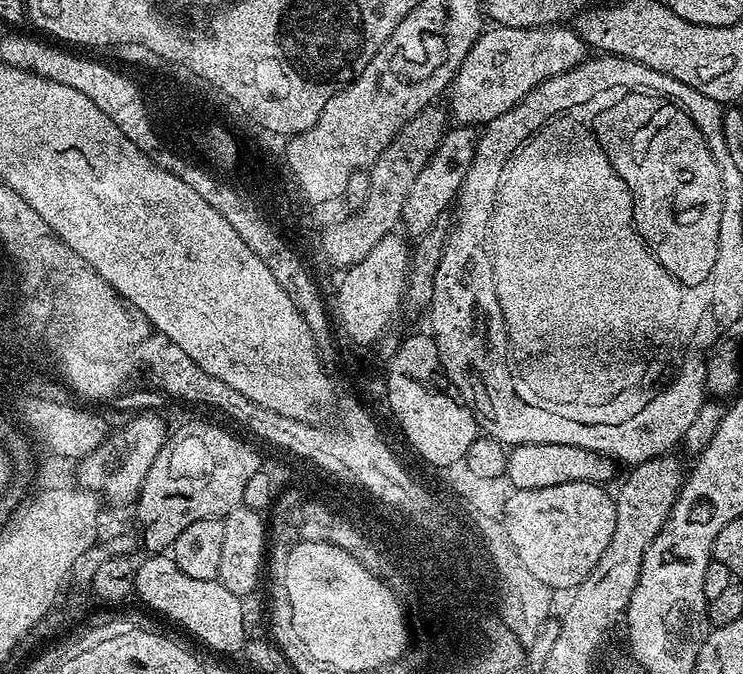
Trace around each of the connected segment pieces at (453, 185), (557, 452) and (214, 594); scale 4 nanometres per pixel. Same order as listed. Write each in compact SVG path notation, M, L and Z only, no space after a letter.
M452 126L444 133L432 157L419 171L418 178L414 180L410 192L406 195L406 204L402 206L400 224L409 237L426 234L426 230L430 230L430 226L434 226L434 222L438 222L438 218L445 216L455 205L462 178L466 178L466 170L476 153L477 139L477 129L472 126Z
M518 444L508 453L506 475L515 489L542 490L543 487L562 486L563 483L594 483L604 486L608 484L607 480L617 479L616 468L617 465L609 456L594 450L582 450L582 446Z
M152 554L149 560L136 564L135 595L140 595L144 604L149 604L156 612L169 616L176 624L181 624L192 636L197 636L208 648L216 652L236 652L243 649L246 641L244 634L244 604L241 597L230 594L219 579L203 580L182 574L173 562L171 555Z

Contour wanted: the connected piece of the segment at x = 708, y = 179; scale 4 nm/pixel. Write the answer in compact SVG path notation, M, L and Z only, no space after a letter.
M629 91L622 100L614 103L610 108L602 111L596 118L594 123L594 135L596 140L602 146L602 150L606 154L606 158L610 158L610 166L614 166L614 170L618 174L618 178L622 178L622 182L626 182L626 186L630 190L633 202L633 222L636 224L640 236L644 239L649 251L657 256L659 261L663 261L663 265L670 270L670 274L674 278L681 278L687 281L703 280L704 275L713 269L713 261L717 257L718 251L718 222L722 222L722 206L724 205L724 195L722 194L722 178L718 166L712 157L710 146L706 142L706 138L698 130L698 126L690 119L687 112L677 104L673 104L671 100L665 100L661 96L653 96L651 93Z

